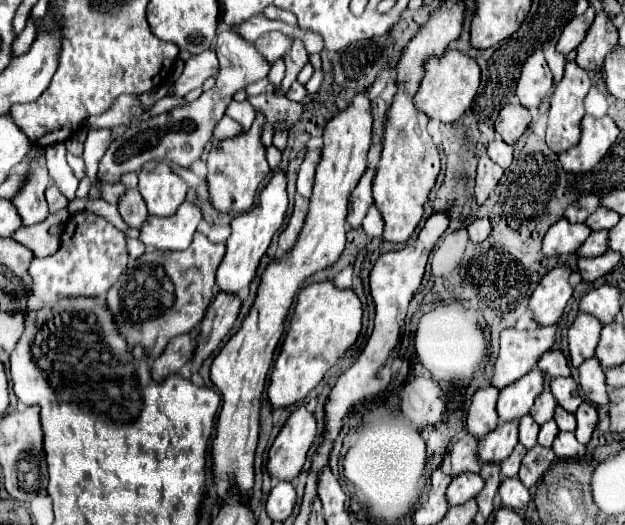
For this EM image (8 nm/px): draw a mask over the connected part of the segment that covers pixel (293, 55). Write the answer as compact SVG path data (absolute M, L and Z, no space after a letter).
M292 39L292 47L288 53L284 53L284 63L286 63L286 77L282 81L282 89L280 89L280 95L286 95L288 91L288 85L292 85L296 81L296 75L300 73L300 69L306 65L308 61L308 53L302 45L300 39Z

